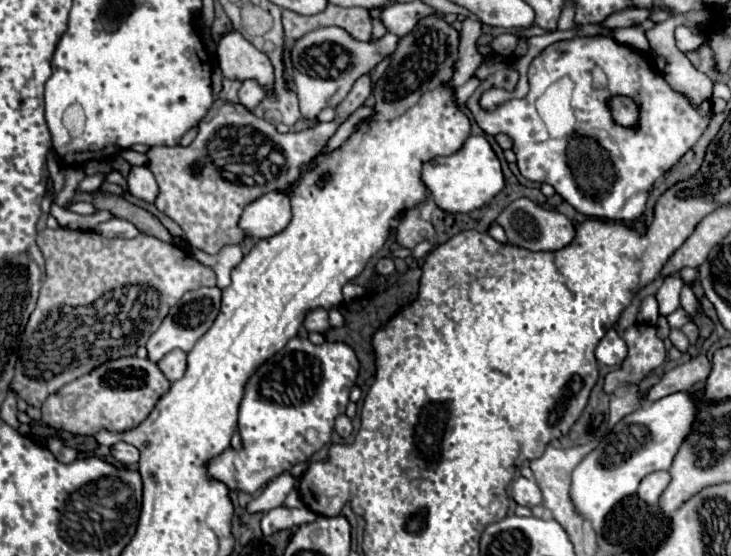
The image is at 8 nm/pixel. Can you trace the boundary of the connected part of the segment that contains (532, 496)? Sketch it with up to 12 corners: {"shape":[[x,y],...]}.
{"shape":[[516,478],[512,498],[520,506],[538,506],[542,492],[536,482]]}

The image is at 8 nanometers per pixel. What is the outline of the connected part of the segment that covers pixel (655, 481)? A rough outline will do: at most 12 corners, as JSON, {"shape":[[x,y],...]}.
{"shape":[[652,472],[638,488],[646,504],[658,504],[670,482],[668,472]]}

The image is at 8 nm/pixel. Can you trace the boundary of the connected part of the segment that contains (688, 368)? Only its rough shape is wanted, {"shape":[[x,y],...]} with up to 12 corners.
{"shape":[[700,354],[664,374],[644,404],[706,380],[712,362]]}

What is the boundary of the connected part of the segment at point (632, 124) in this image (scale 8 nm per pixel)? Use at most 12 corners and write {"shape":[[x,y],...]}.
{"shape":[[628,96],[608,98],[612,118],[622,128],[638,128],[640,106]]}

